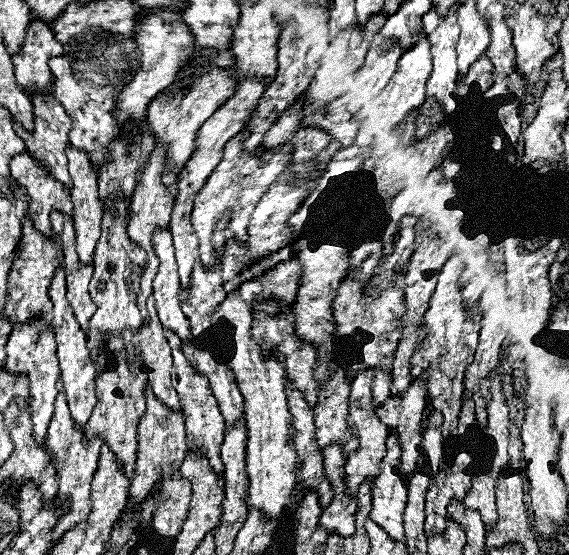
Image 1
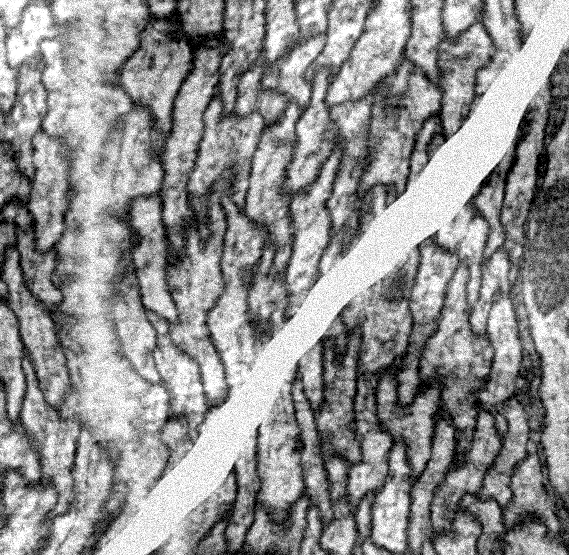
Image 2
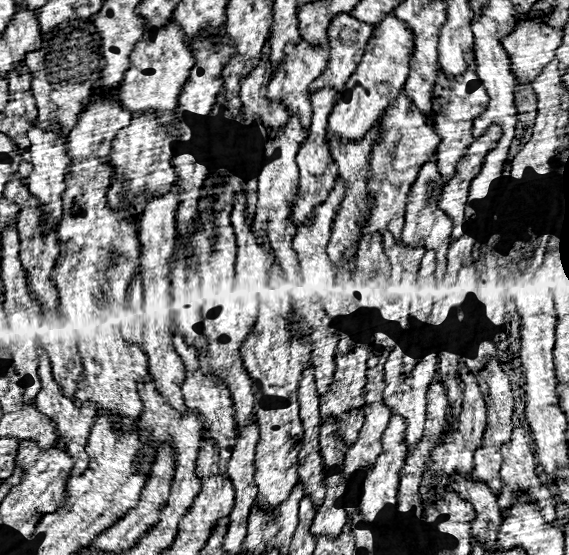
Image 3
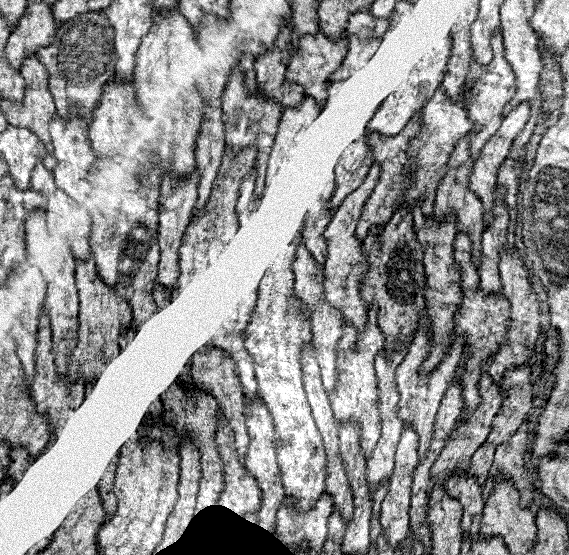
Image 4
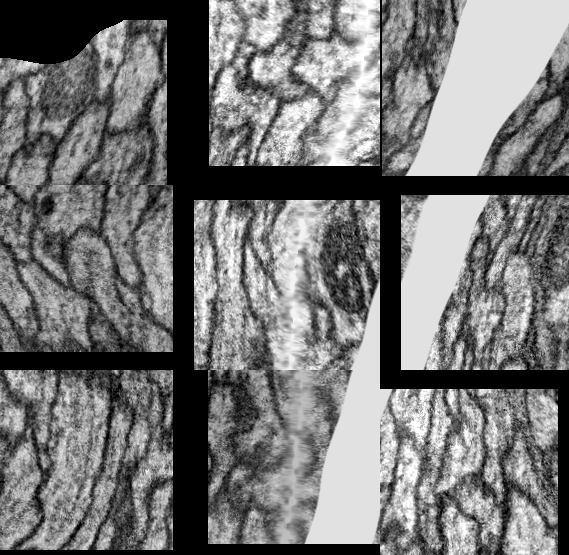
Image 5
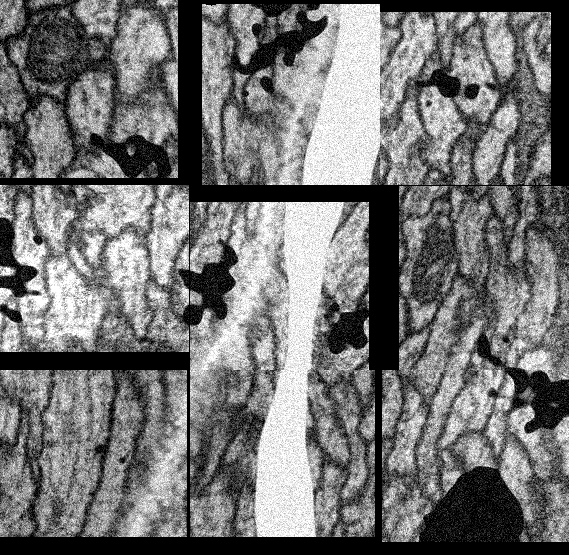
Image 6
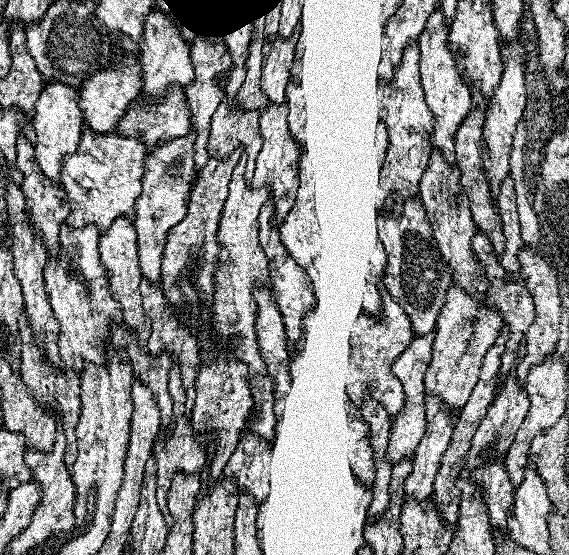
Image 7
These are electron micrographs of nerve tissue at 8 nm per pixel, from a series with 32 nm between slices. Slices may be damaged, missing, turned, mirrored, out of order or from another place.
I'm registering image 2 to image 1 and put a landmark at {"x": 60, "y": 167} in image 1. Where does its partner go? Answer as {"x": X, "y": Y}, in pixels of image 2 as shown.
{"x": 23, "y": 160}

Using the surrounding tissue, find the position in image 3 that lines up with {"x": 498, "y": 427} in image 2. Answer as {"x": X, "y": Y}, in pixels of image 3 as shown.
{"x": 482, "y": 400}

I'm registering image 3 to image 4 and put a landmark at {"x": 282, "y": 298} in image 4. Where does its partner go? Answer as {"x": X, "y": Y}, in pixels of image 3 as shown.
{"x": 283, "y": 305}

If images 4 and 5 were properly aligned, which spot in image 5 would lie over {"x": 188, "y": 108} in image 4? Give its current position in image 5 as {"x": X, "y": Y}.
{"x": 136, "y": 157}

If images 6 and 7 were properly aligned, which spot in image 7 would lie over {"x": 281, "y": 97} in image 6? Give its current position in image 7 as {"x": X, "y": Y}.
{"x": 264, "y": 98}

